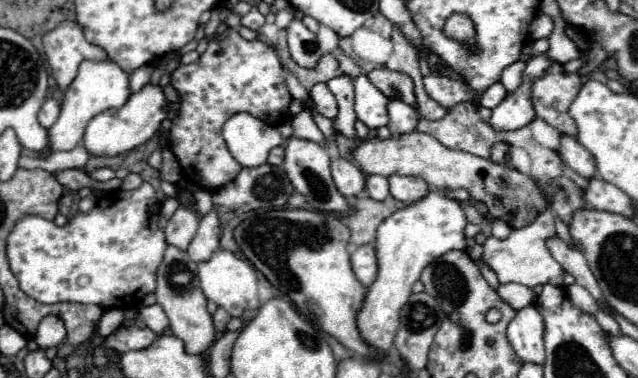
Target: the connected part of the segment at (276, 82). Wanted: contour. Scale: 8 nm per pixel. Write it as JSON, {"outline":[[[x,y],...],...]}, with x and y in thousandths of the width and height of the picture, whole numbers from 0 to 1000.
{"outline":[[[361,71],[345,93],[345,103],[326,108],[323,135],[313,146],[313,156],[307,167],[282,172],[266,198],[266,225],[282,251],[282,288],[279,288],[279,304],[270,315],[263,378],[288,452],[288,474],[313,500],[342,500],[351,484],[361,484],[379,447],[379,437],[361,410],[361,399],[348,368],[348,336],[364,304],[392,299],[395,310],[401,310],[420,331],[439,331],[445,320],[442,310],[455,304],[451,278],[458,267],[458,251],[448,235],[448,220],[442,204],[442,172],[439,172],[433,135],[411,108],[379,103],[373,93],[373,82],[361,77]]]}

